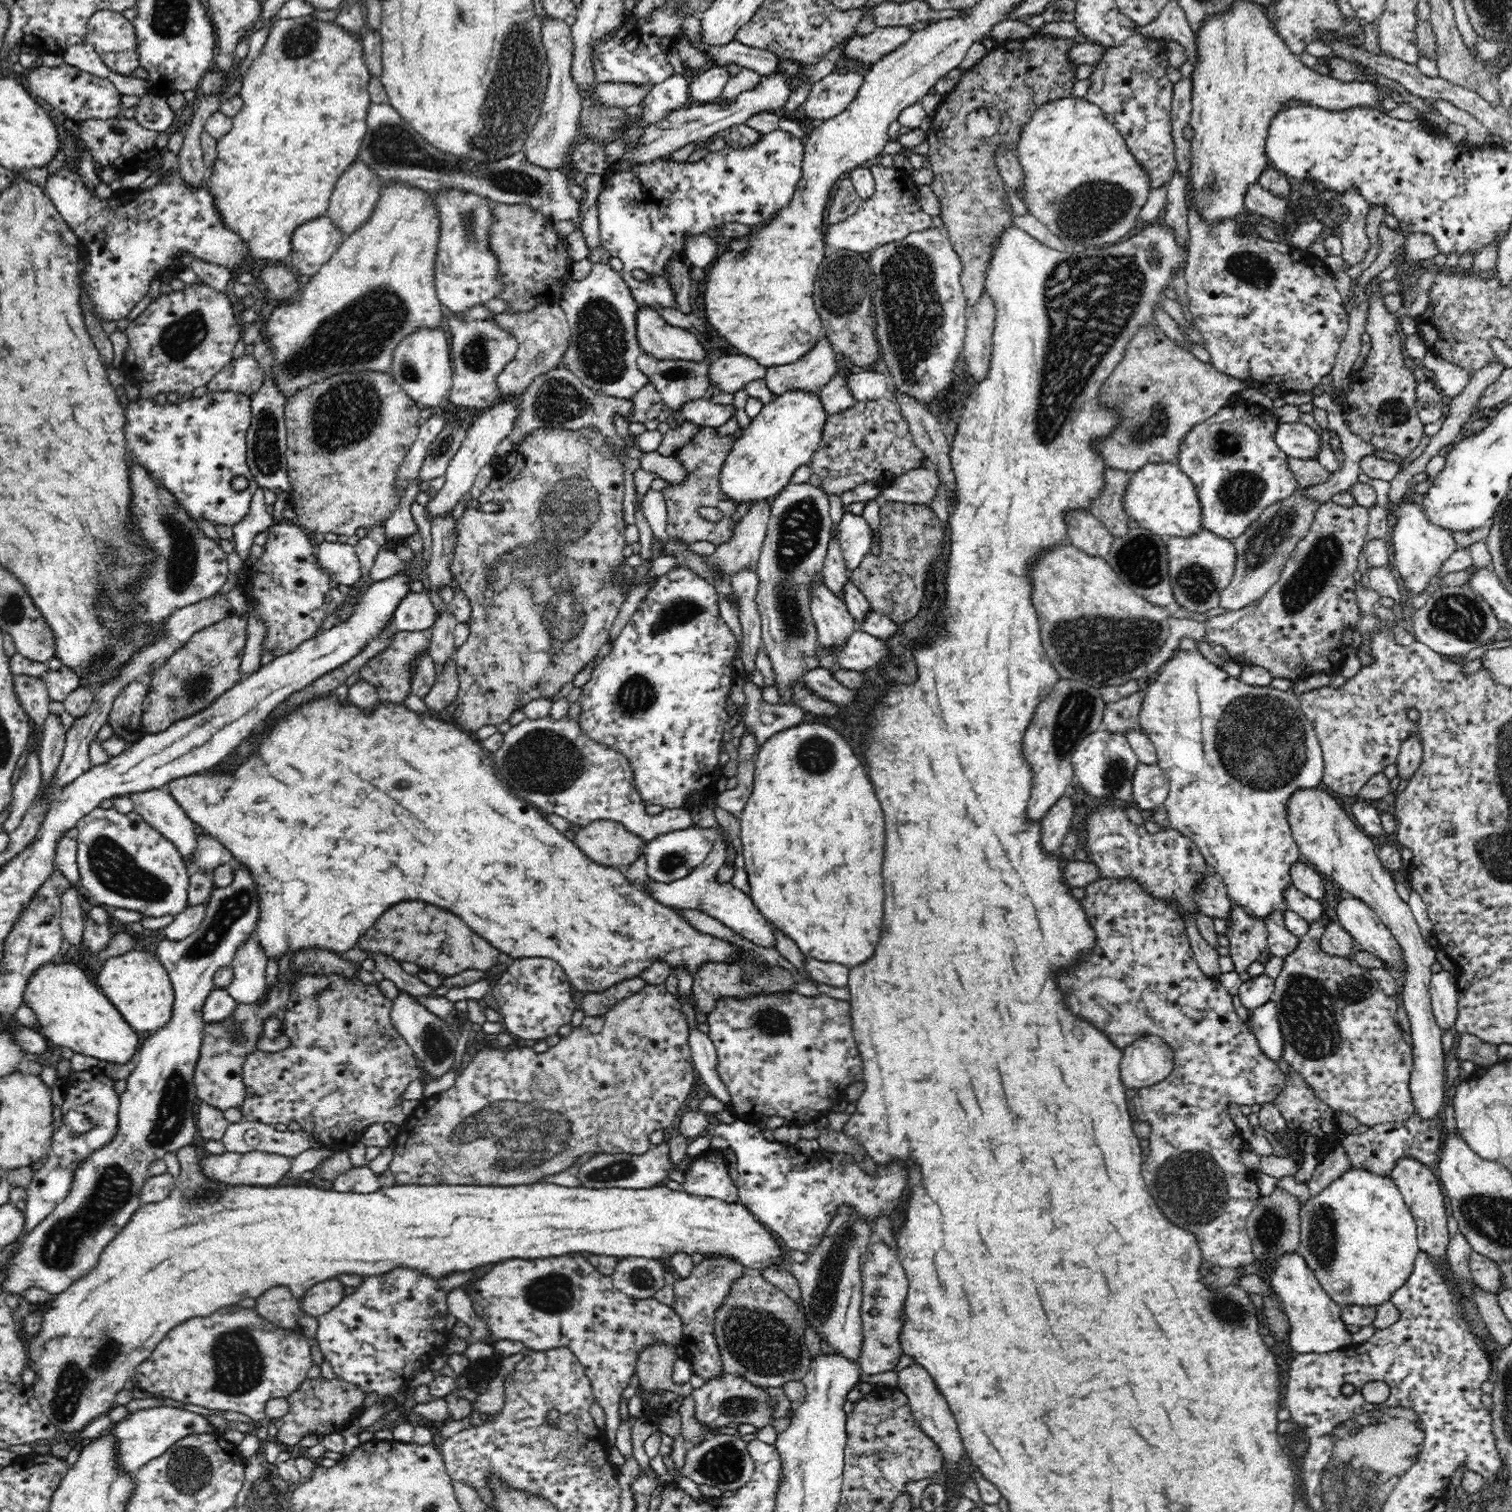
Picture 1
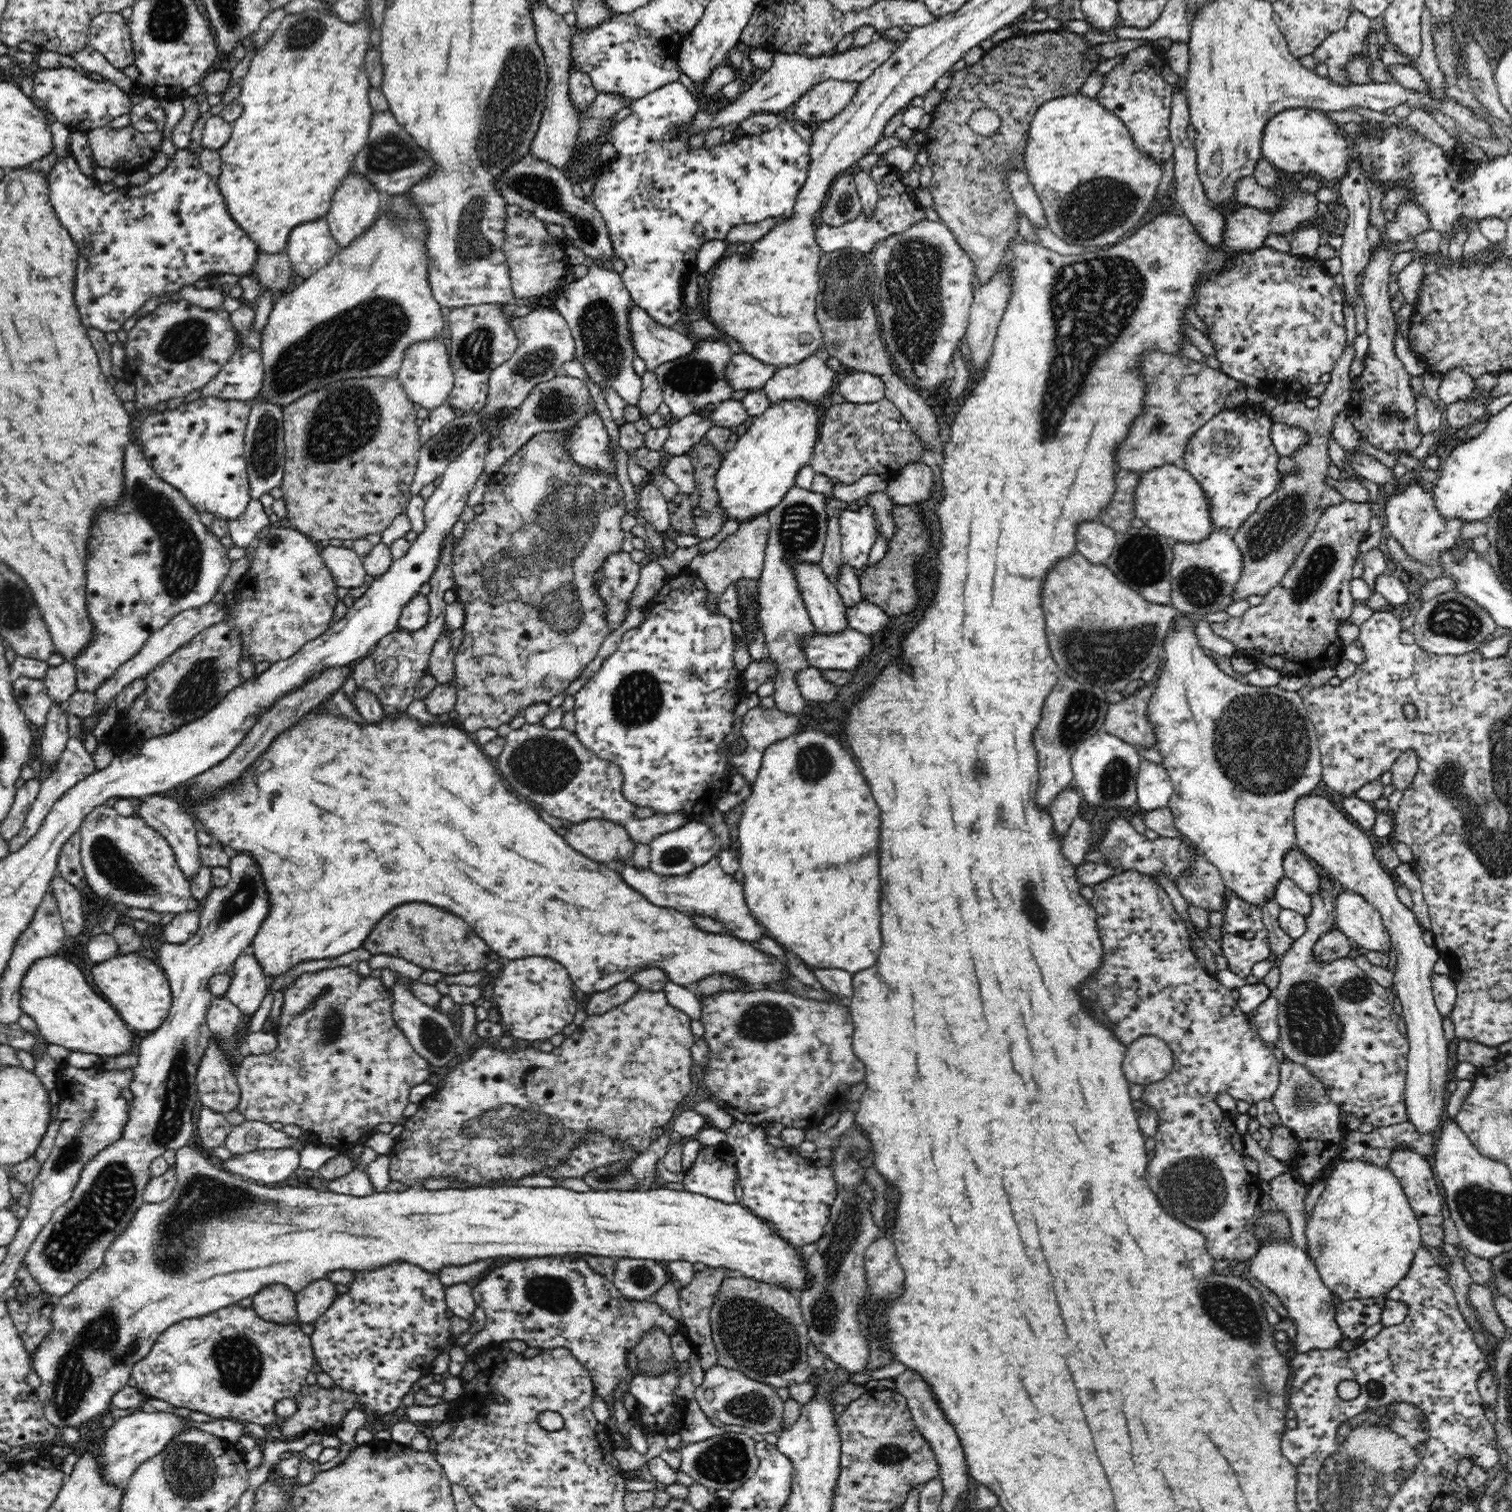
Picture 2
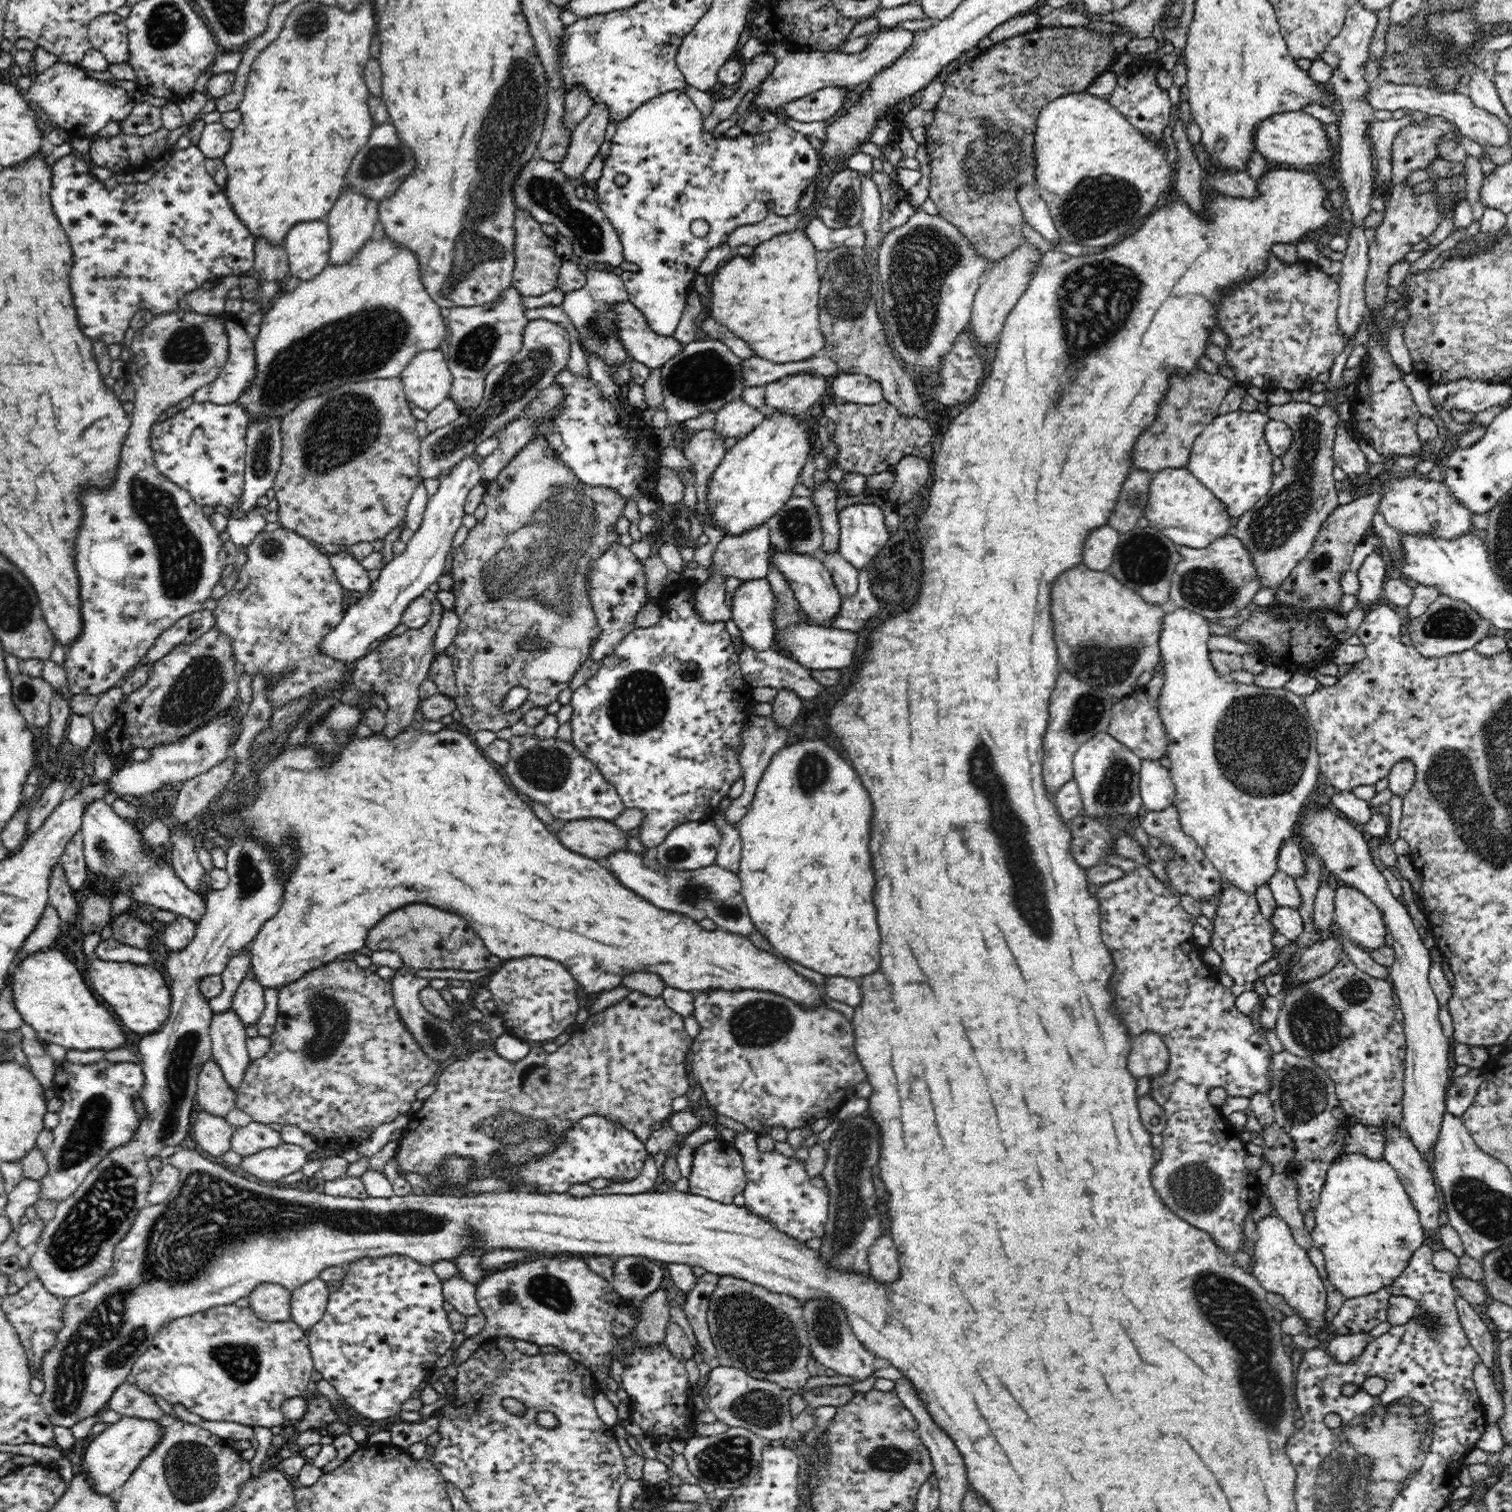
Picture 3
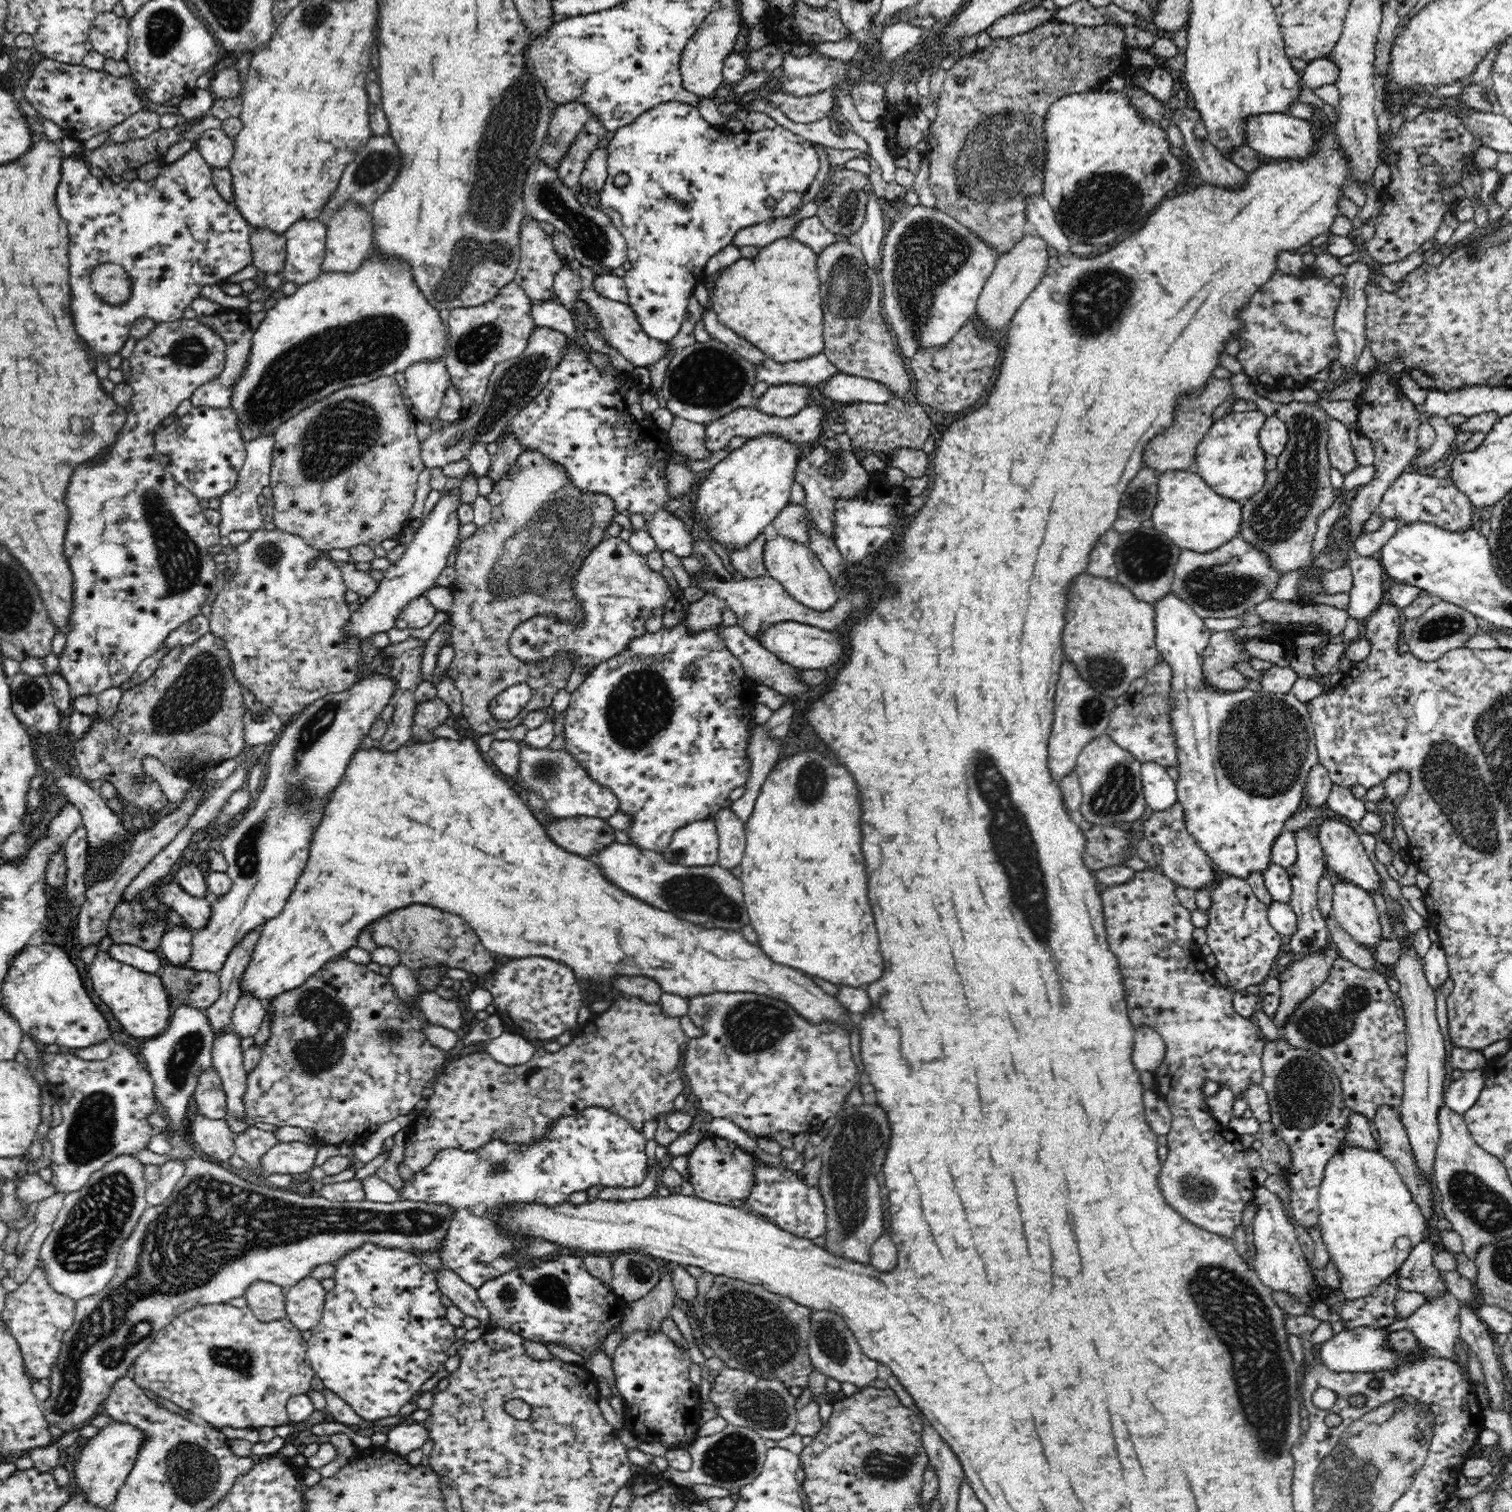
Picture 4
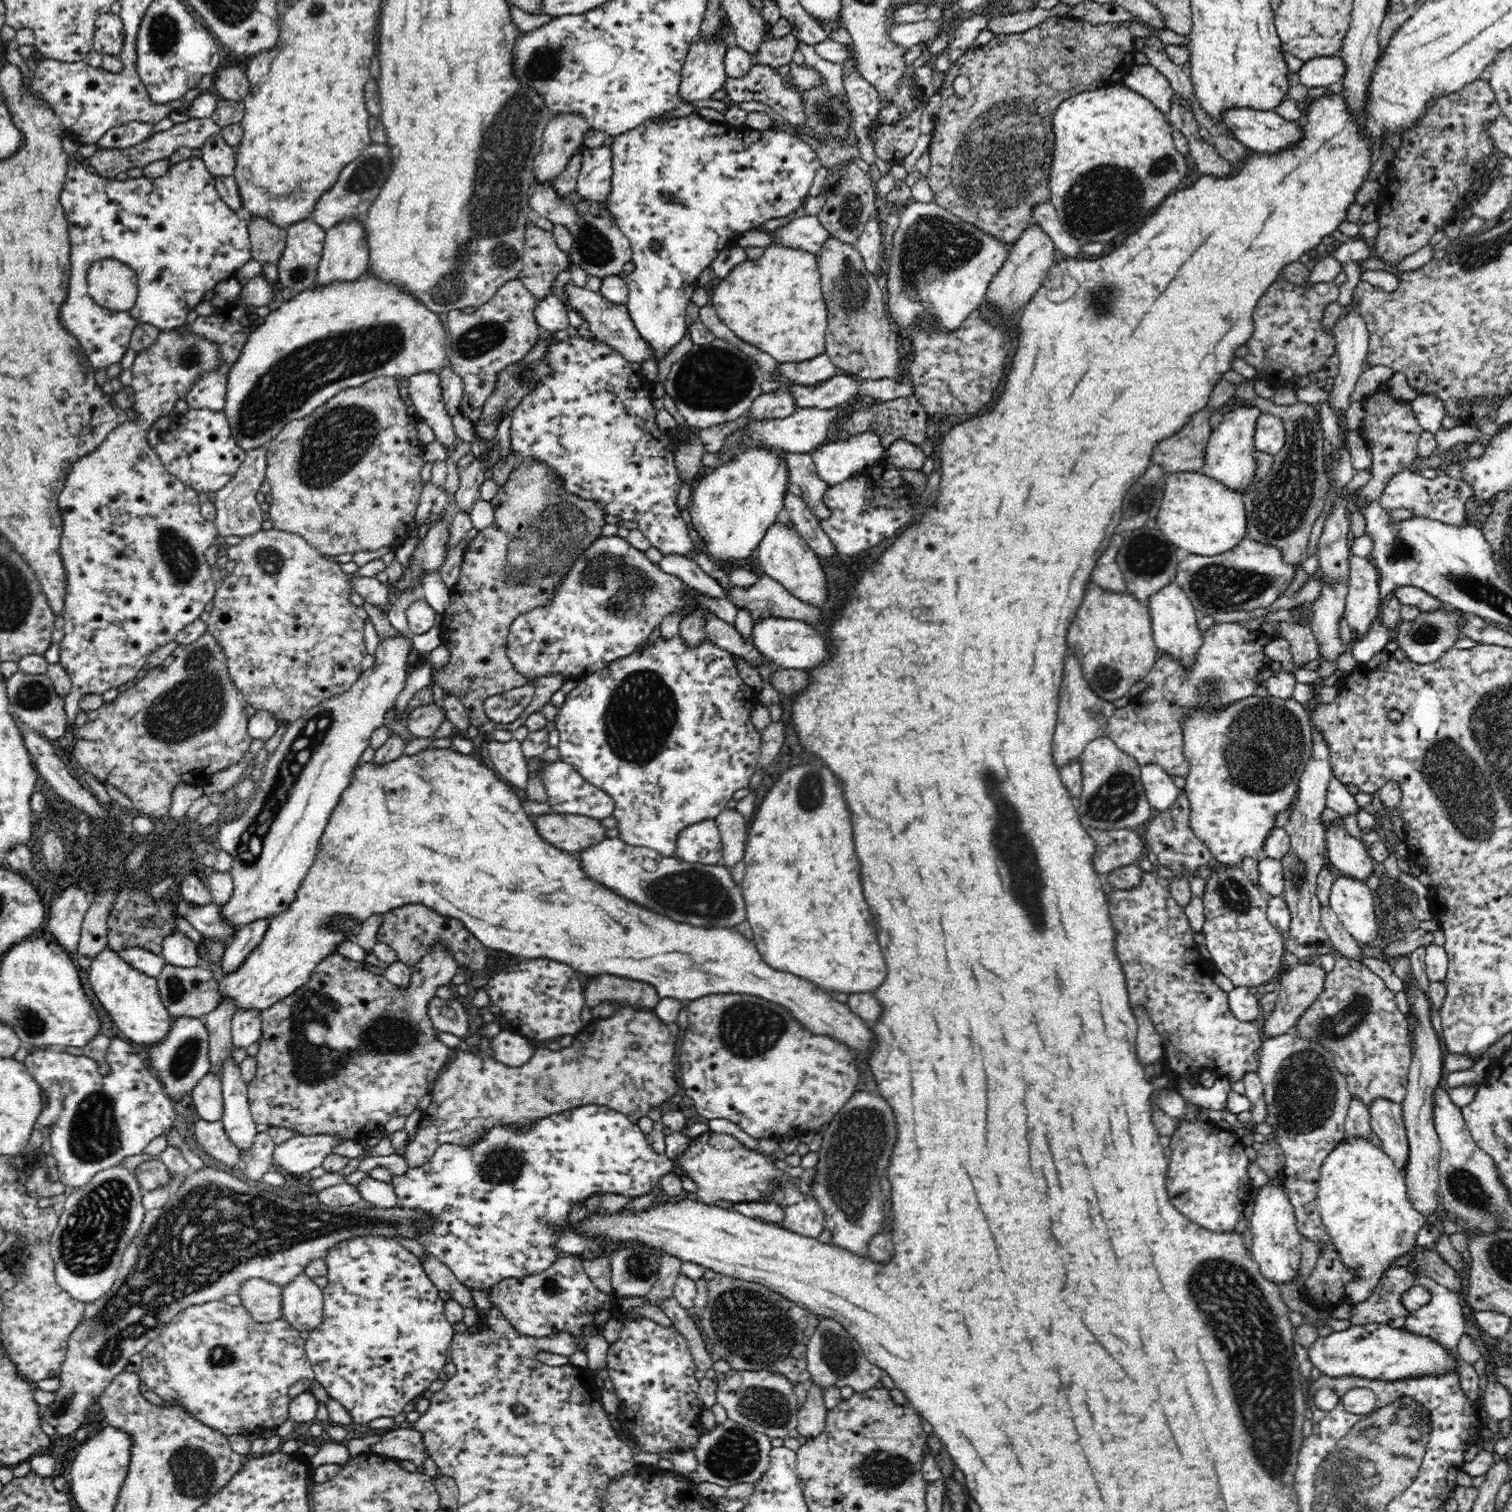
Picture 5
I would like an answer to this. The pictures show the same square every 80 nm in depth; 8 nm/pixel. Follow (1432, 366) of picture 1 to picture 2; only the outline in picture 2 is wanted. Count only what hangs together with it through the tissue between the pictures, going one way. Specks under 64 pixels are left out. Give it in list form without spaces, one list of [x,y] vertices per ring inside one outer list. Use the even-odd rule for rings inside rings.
[[[1458,368],[1443,374],[1437,391],[1445,407],[1454,404],[1456,401],[1476,401],[1476,403],[1480,401],[1482,405],[1486,406],[1498,398],[1493,394],[1493,390],[1479,392],[1475,385],[1475,378],[1458,370]]]

